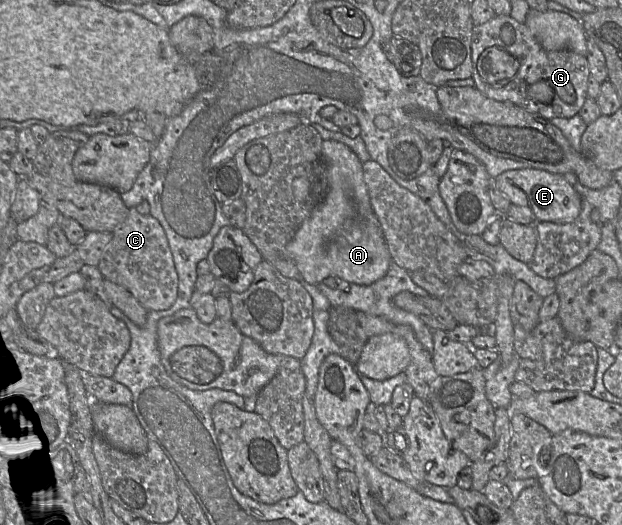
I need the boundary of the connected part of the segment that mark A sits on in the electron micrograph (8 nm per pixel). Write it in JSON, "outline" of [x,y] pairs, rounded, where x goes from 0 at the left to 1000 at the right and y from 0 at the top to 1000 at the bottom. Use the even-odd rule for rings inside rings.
{"outline":[[[519,267],[518,288],[526,310],[527,366],[486,423],[461,465],[460,478],[476,501],[487,535],[497,541],[511,543],[526,528],[545,528],[563,541],[595,543],[621,524],[630,493],[595,387],[584,341],[582,310],[558,276],[540,267]]]}

